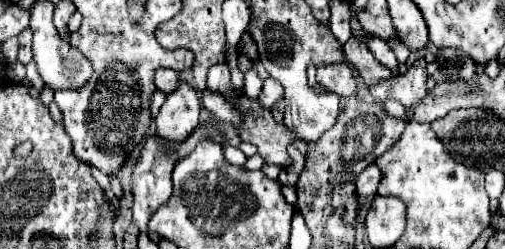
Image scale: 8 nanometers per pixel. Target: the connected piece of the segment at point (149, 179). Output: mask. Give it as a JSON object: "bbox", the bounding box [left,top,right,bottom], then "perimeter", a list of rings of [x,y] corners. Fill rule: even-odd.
{"bbox":[131,120,227,230],"perimeter":[[[205,120],[205,122],[201,122],[201,124],[191,132],[191,136],[189,136],[183,144],[179,144],[179,146],[167,142],[167,140],[161,138],[157,132],[151,134],[151,136],[147,136],[145,146],[143,146],[143,150],[141,150],[139,158],[137,158],[137,164],[135,164],[133,172],[131,172],[133,222],[137,224],[139,230],[147,230],[149,216],[153,216],[153,212],[155,212],[161,204],[165,204],[165,200],[169,200],[169,196],[171,196],[171,192],[173,192],[171,174],[173,174],[175,164],[177,164],[181,158],[185,158],[189,152],[193,152],[193,148],[195,148],[201,140],[207,140],[207,138],[211,138],[211,140],[217,142],[219,146],[227,146],[227,140],[223,138],[221,126],[219,126],[217,120]]]}

